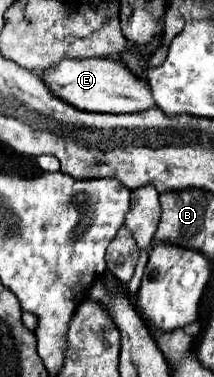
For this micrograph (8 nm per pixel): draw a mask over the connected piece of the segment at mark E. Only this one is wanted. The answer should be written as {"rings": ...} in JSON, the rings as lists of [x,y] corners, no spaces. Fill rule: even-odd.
{"rings":[[[109,57],[89,59],[61,59],[51,69],[39,73],[43,85],[61,101],[95,113],[137,113],[155,107],[149,85],[125,69],[123,63]]]}

